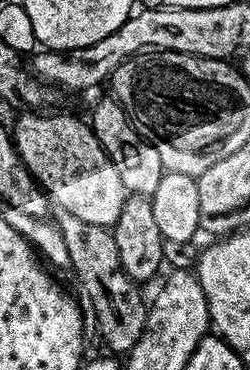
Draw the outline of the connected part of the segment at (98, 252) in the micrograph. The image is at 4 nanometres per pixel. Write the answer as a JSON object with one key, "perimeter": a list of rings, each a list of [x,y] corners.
{"perimeter":[[[57,207],[51,215],[52,222],[57,224],[63,237],[63,245],[67,245],[69,267],[77,278],[83,294],[89,298],[93,306],[93,315],[97,318],[97,331],[113,353],[127,353],[139,341],[147,321],[147,299],[141,296],[142,288],[133,282],[130,275],[121,268],[119,261],[119,245],[115,245],[115,237],[110,228],[91,225],[75,217],[75,213],[67,213],[67,209]]]}

